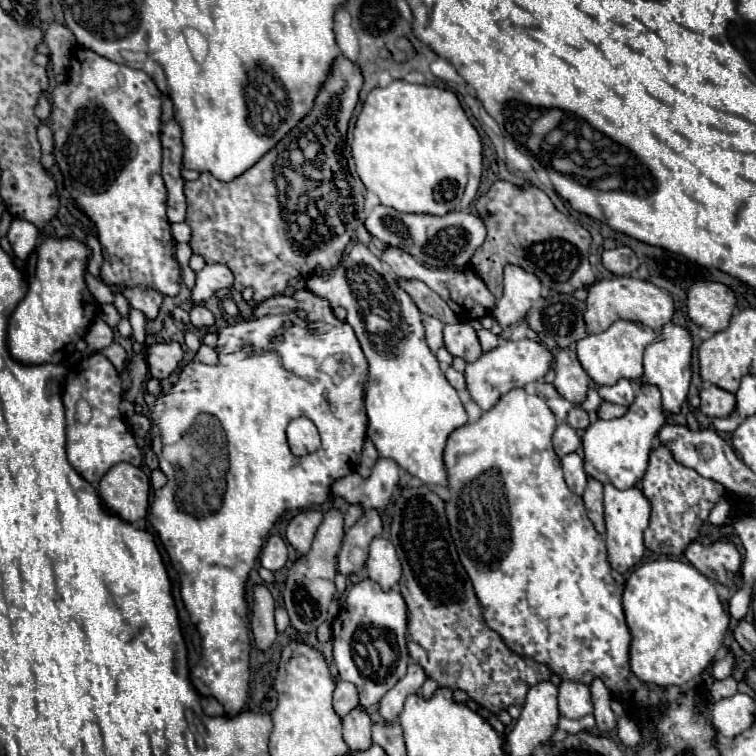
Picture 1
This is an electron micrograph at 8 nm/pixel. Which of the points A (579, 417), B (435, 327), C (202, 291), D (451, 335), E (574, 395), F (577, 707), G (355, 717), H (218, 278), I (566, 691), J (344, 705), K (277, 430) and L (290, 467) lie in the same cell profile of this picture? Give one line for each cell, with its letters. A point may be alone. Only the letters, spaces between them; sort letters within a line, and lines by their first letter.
A
B
C H
D
E
F I
G
J
K L

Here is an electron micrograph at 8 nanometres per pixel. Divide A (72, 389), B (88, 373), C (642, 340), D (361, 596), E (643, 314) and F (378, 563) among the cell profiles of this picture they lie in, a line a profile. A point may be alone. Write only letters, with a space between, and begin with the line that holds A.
A B
C
D
E
F

